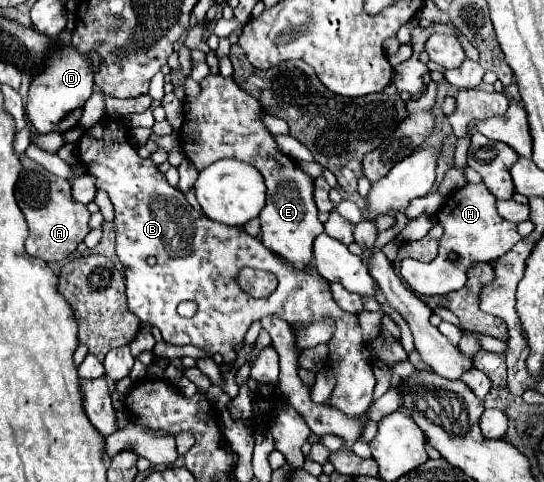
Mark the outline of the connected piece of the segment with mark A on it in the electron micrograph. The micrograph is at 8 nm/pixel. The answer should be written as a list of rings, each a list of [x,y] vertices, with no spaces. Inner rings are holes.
[[[26,153],[20,155],[20,161],[24,169],[16,183],[16,201],[30,227],[30,235],[26,239],[26,253],[46,263],[64,261],[90,233],[90,211],[86,209],[86,205],[72,199],[70,181],[52,175],[42,165],[34,163]]]

